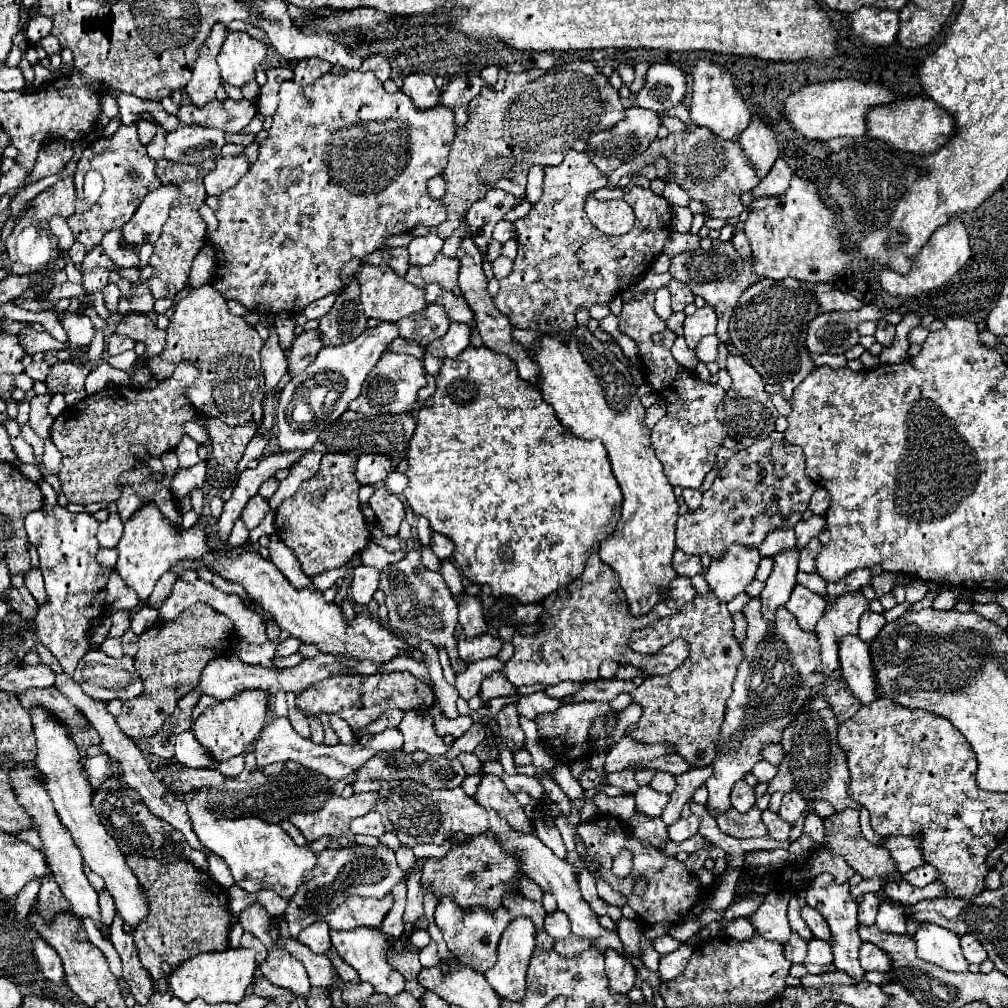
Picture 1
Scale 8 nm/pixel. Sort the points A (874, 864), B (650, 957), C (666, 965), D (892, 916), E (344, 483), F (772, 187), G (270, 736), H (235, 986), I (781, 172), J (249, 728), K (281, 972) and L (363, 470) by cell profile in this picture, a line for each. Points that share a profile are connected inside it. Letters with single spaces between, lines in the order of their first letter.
A
B
C
D
E
F I
G
H
J
K
L

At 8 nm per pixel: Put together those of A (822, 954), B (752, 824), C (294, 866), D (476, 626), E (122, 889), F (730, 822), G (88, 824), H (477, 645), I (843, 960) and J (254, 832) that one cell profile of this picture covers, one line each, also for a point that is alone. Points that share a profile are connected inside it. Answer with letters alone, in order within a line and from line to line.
A
B F
C J
D
E G
H
I

